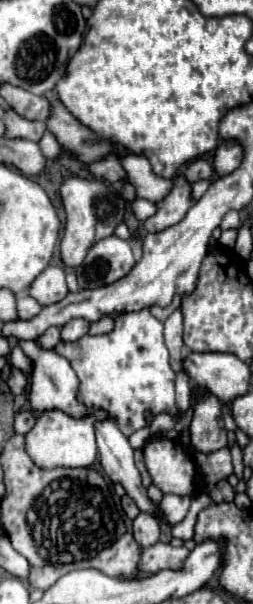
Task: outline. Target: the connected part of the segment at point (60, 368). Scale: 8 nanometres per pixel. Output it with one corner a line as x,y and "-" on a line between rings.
20,341
20,347
36,363
34,371
32,371
32,389
30,389
30,403
32,403
34,411
42,413
48,409
60,409
60,411
72,413
74,417
80,417
80,413
88,413
88,407
84,407
76,397
78,395
78,377
64,357
60,357
54,349
50,349
50,351
40,349
36,345
36,341

